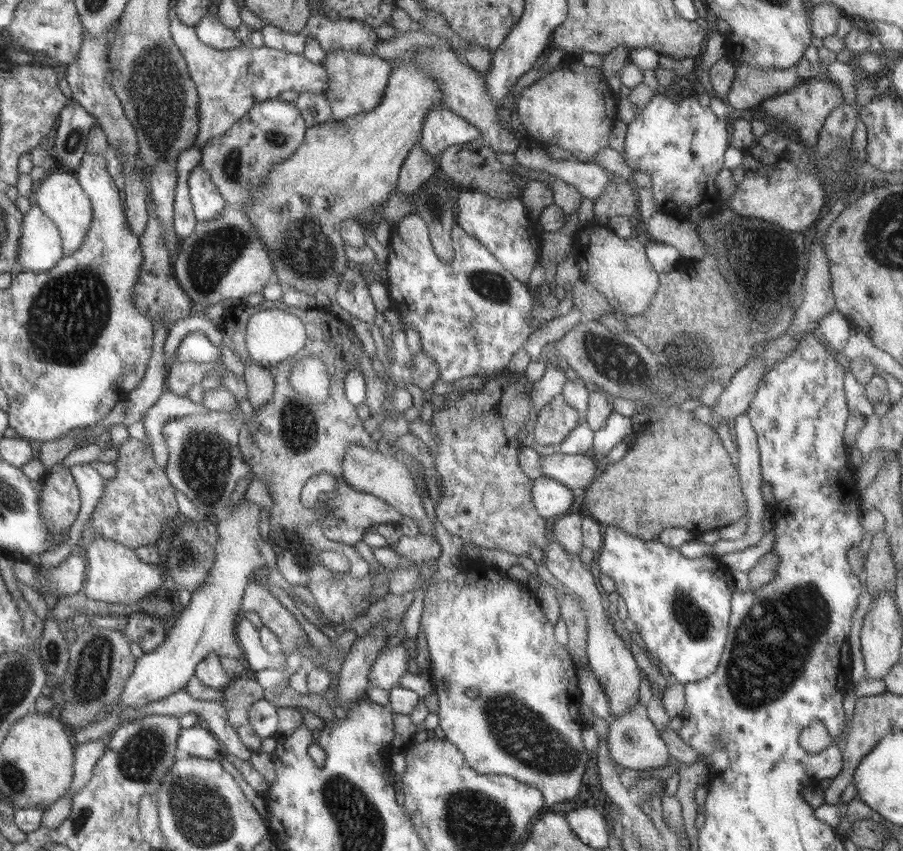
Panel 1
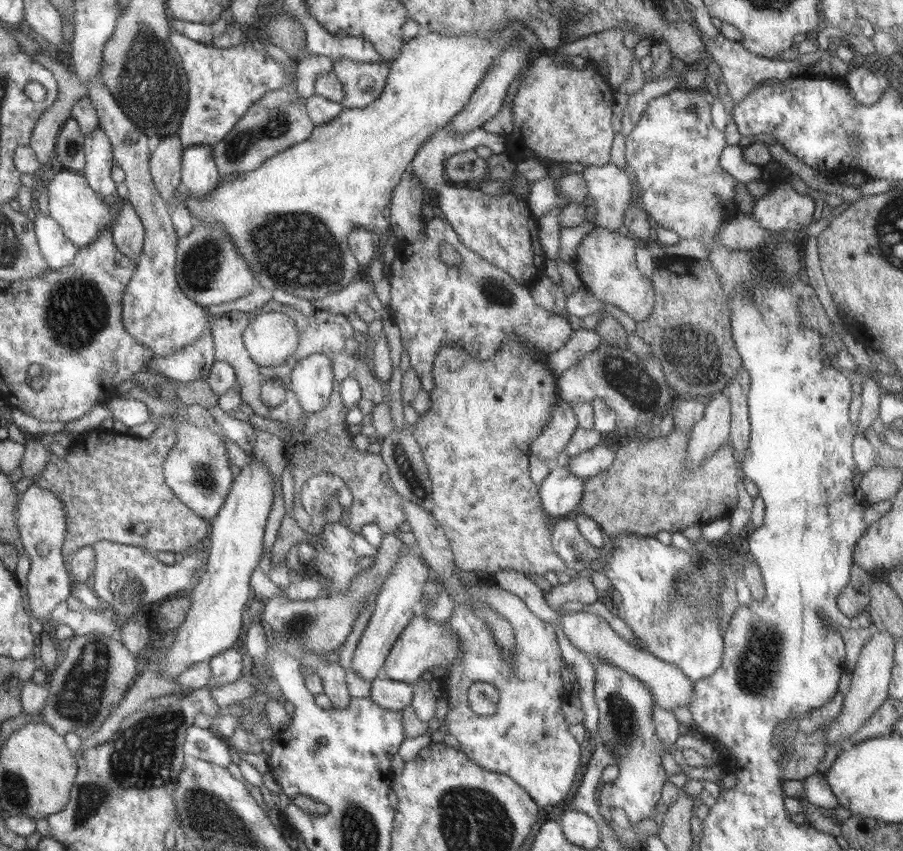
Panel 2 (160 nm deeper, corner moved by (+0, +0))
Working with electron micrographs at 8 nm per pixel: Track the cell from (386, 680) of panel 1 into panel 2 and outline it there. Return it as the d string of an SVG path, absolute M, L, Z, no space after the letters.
M419 611L400 633L391 648L391 653L386 657L383 668L386 670L388 679L413 685L425 672L433 672L437 675L446 672L446 668L457 662L460 656L459 635L451 629L450 623L428 619L424 612Z

